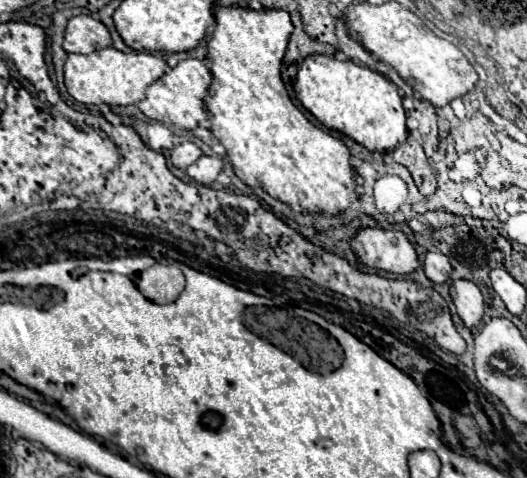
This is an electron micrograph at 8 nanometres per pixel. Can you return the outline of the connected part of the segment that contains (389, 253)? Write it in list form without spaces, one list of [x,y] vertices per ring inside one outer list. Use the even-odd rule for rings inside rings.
[[[362,227],[350,241],[358,261],[372,269],[390,271],[396,275],[412,273],[420,263],[412,243],[402,231],[382,227]]]

